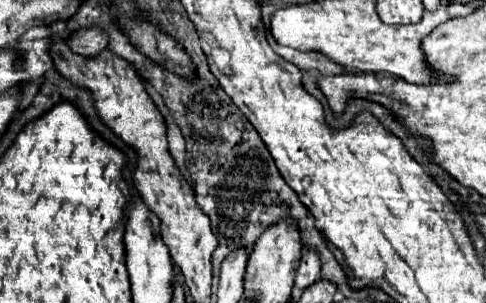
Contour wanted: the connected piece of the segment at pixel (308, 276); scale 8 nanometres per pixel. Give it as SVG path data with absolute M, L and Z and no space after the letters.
M304 249L302 259L300 259L300 267L296 273L296 287L310 287L318 275L320 275L320 261L318 261L318 253L310 253L310 249Z

